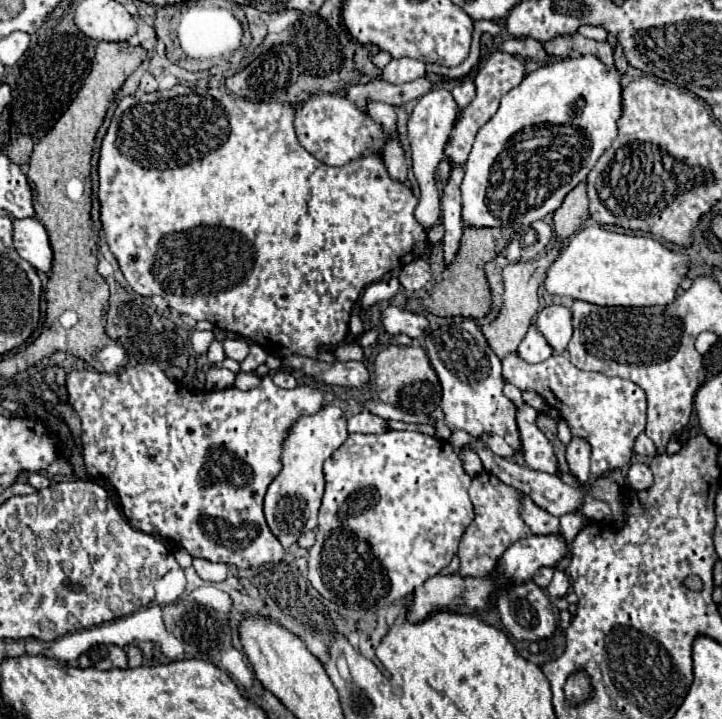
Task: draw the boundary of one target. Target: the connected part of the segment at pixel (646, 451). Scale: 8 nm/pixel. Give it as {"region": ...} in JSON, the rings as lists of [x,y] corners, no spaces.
{"region":[[[640,433],[640,435],[636,437],[636,441],[634,441],[634,451],[636,451],[638,455],[642,455],[642,457],[654,457],[656,447],[654,447],[654,443],[650,441],[650,437],[648,437],[646,433]]]}

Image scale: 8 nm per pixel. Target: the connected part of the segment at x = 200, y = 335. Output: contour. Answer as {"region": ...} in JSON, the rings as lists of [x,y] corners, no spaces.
{"region":[[[194,331],[194,335],[192,335],[192,345],[194,345],[196,353],[206,353],[212,341],[214,341],[212,331]]]}

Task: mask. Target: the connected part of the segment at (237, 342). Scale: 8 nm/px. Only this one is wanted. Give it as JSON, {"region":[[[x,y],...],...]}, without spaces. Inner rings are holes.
{"region":[[[228,339],[228,341],[224,341],[224,351],[230,359],[236,359],[240,363],[248,355],[250,345],[246,339]]]}

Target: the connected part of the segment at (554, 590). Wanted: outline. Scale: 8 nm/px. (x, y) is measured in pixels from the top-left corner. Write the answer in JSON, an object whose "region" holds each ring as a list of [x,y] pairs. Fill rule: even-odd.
{"region":[[[554,571],[554,577],[552,577],[550,585],[546,587],[548,595],[550,595],[550,597],[566,597],[568,589],[570,589],[570,581],[568,581],[566,573],[562,573],[562,571]]]}

